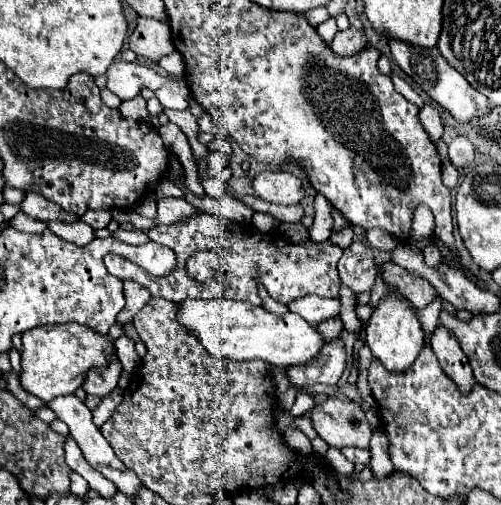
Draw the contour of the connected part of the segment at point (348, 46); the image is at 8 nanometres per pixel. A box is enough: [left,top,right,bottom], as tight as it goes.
[329,27,367,57]

